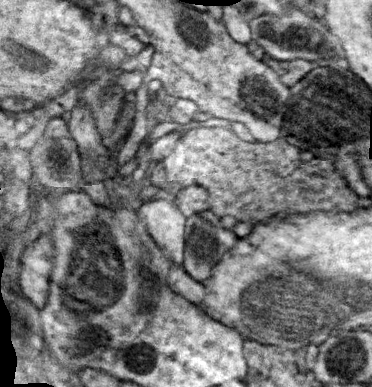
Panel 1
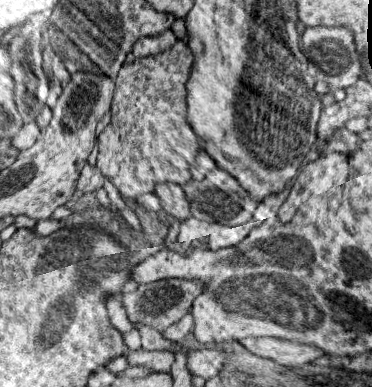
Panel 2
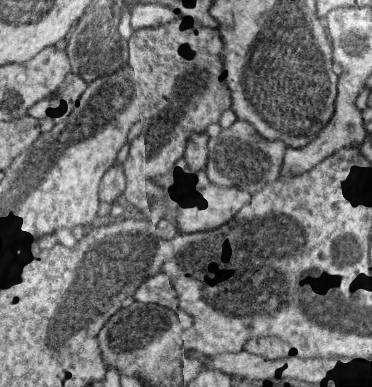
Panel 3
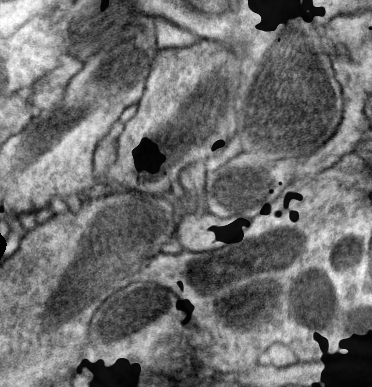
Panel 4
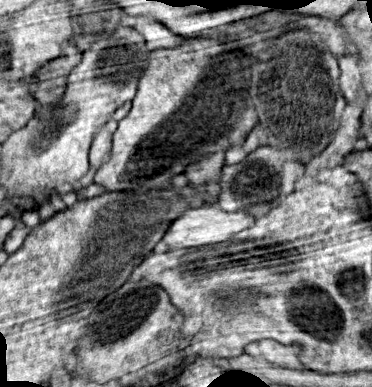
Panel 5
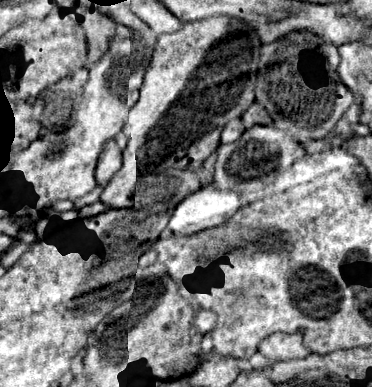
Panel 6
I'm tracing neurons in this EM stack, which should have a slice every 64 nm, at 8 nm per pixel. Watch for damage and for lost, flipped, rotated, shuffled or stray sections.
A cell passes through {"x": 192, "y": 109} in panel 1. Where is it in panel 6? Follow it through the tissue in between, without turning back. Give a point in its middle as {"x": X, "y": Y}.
{"x": 109, "y": 161}

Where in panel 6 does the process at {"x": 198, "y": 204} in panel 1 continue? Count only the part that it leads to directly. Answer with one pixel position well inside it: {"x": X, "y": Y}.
{"x": 200, "y": 151}

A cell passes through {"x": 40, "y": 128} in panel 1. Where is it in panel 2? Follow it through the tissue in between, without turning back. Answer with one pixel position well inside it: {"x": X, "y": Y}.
{"x": 151, "y": 340}

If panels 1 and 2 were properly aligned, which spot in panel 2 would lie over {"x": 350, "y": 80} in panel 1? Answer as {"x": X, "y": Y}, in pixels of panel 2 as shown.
{"x": 63, "y": 8}

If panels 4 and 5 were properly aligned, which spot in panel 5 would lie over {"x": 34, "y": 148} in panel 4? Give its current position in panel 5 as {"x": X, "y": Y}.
{"x": 34, "y": 147}

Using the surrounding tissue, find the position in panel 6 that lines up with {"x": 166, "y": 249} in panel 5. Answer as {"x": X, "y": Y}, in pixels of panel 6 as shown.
{"x": 172, "y": 235}

